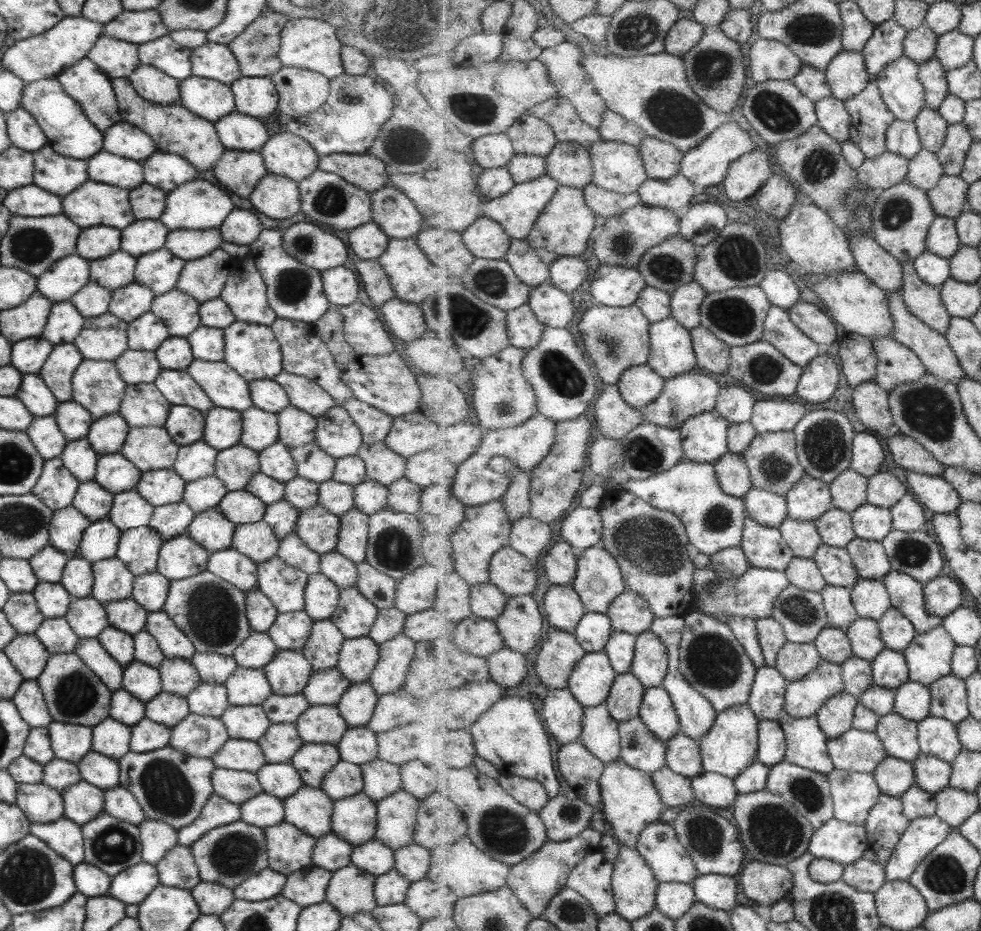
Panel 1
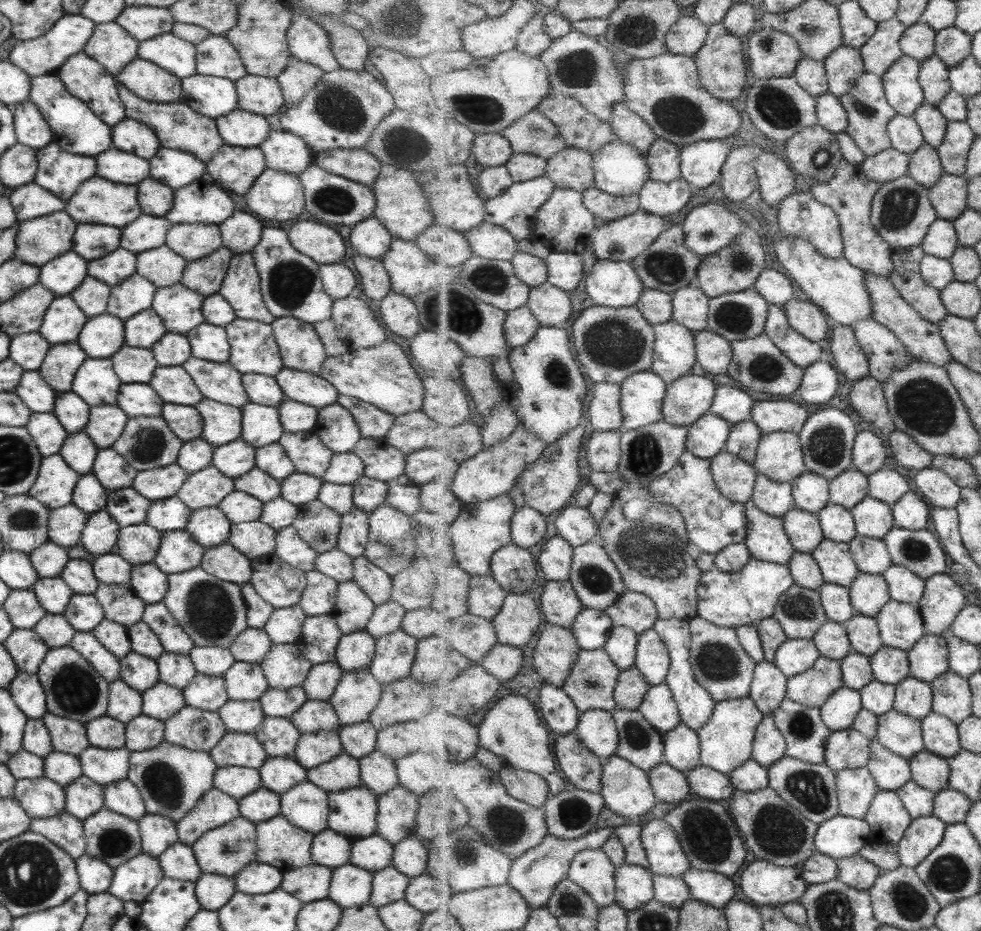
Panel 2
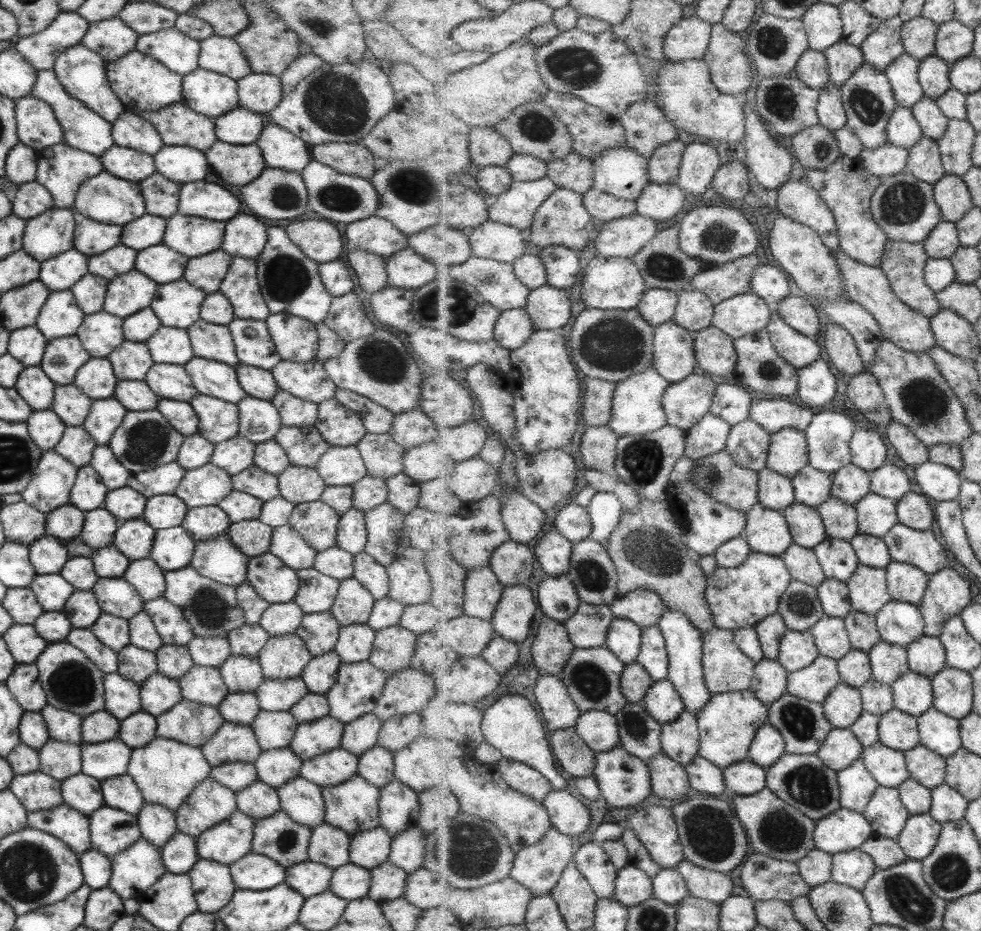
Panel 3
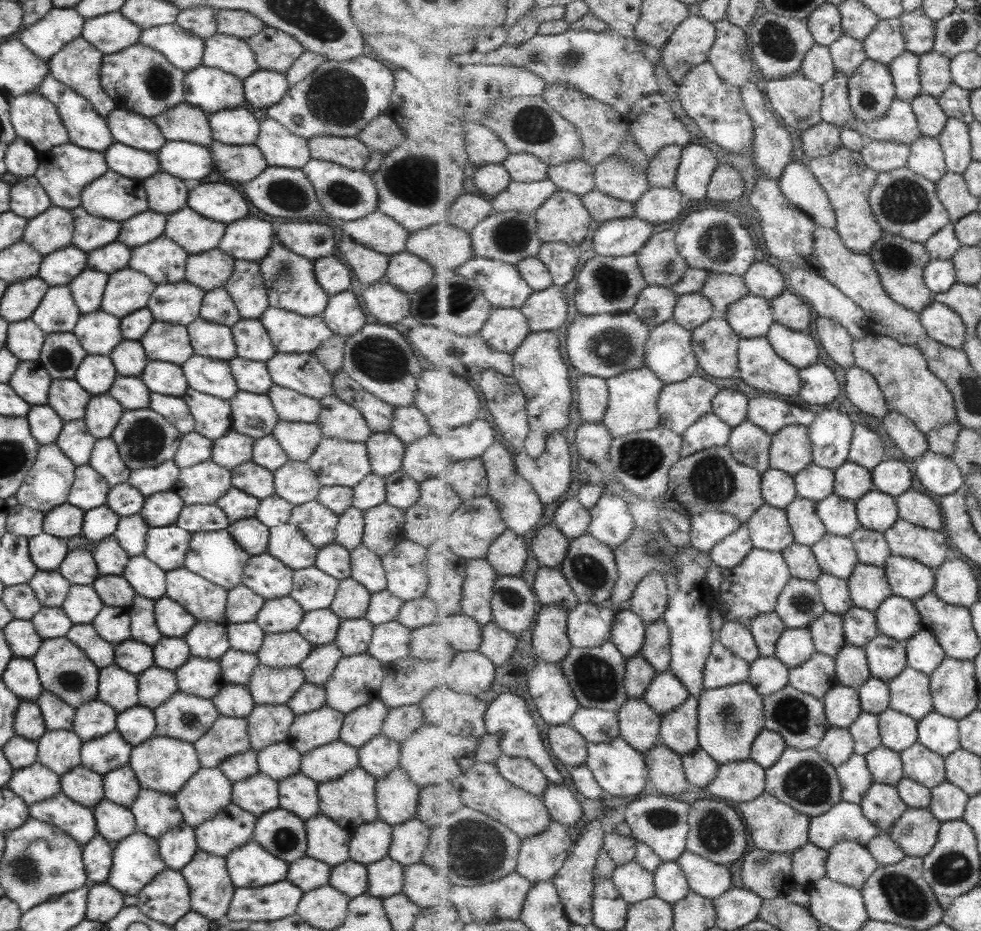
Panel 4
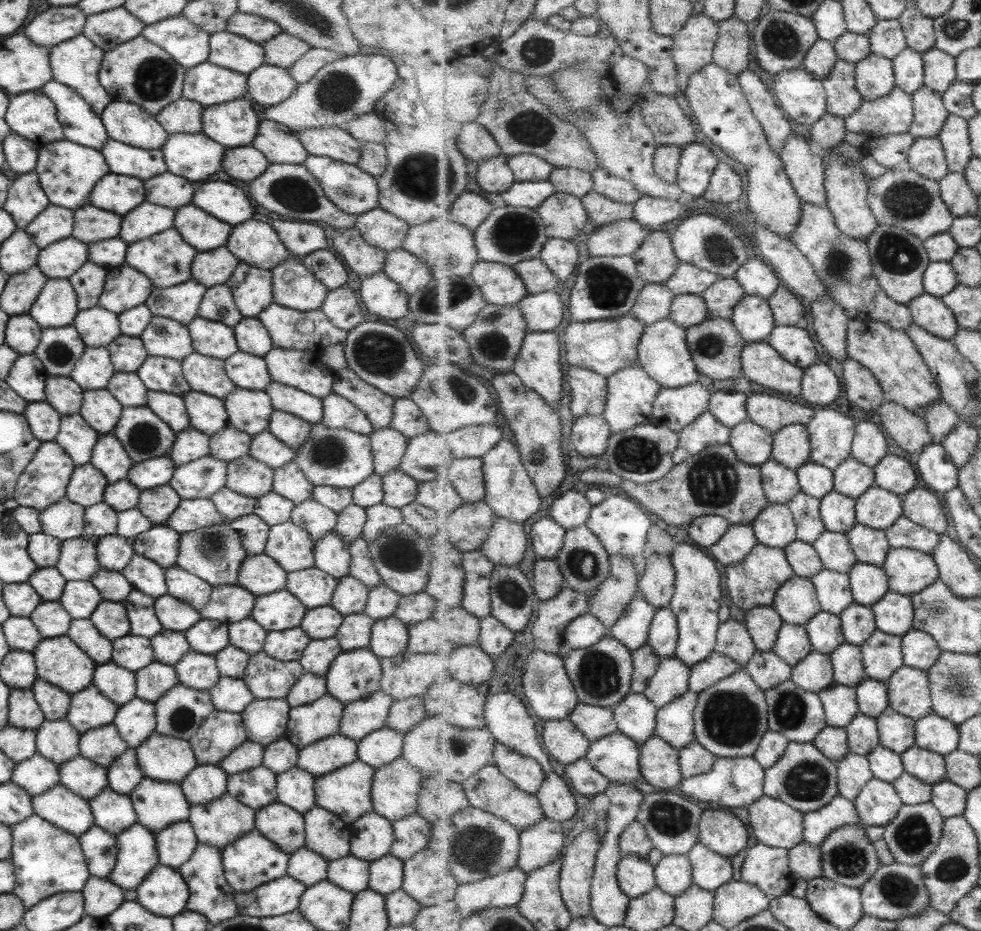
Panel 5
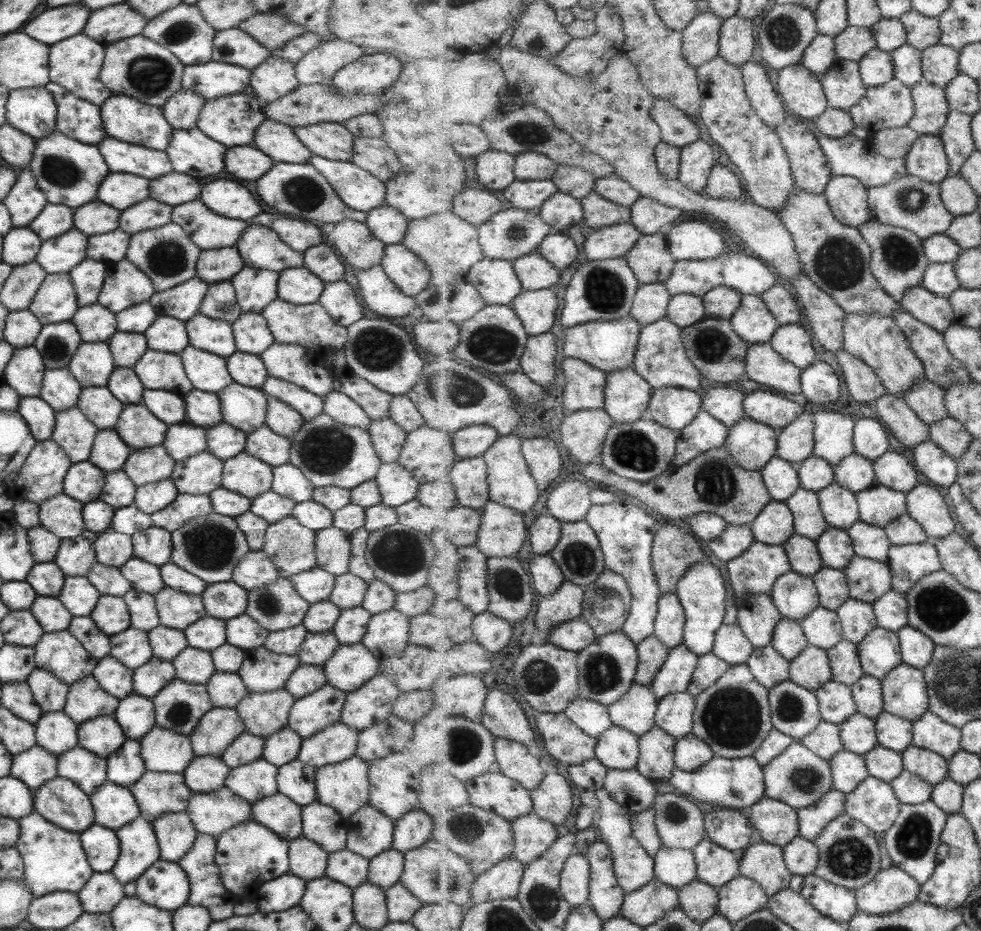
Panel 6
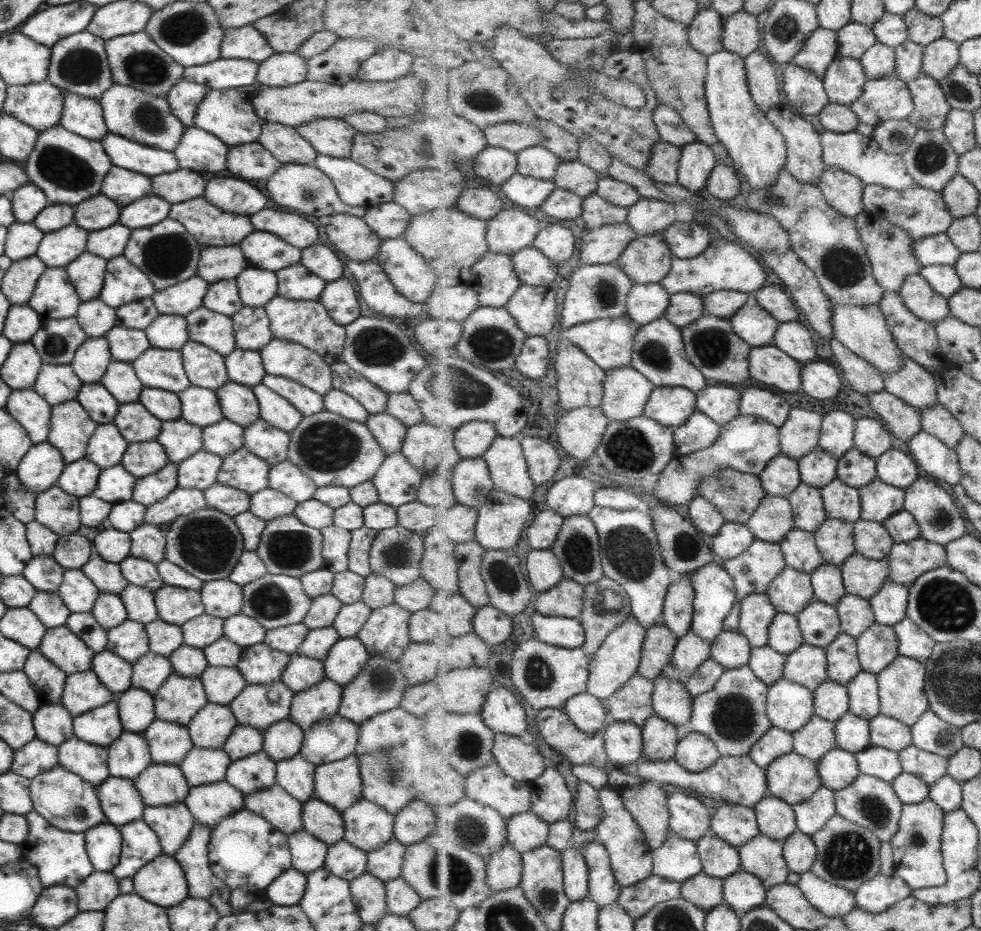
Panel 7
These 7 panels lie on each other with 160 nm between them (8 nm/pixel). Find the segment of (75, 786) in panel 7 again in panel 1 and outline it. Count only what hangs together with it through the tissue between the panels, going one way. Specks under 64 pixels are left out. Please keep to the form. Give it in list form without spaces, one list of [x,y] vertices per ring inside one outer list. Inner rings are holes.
[[[61,817],[45,824],[30,823],[28,833],[42,840],[74,867],[83,862],[82,832],[72,820]]]

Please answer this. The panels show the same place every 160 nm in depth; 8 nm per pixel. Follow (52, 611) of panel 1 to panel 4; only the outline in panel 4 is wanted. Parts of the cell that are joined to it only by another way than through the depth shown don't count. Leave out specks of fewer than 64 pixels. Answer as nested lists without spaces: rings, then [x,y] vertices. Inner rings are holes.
[[[37,571],[28,585],[37,597],[41,607],[60,607],[69,592],[70,582],[56,571]]]

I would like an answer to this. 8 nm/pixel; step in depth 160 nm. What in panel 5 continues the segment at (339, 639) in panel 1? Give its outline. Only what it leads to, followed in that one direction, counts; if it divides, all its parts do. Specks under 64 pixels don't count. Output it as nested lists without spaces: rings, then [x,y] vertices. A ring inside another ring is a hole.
[[[329,605],[306,609],[298,626],[310,640],[331,638],[337,632],[343,616]]]

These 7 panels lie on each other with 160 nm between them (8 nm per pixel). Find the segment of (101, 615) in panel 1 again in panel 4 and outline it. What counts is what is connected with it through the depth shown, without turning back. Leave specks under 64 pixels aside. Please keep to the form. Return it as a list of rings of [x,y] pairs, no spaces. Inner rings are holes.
[[[70,584],[69,592],[60,607],[71,621],[71,624],[75,625],[91,624],[103,605],[91,585]]]

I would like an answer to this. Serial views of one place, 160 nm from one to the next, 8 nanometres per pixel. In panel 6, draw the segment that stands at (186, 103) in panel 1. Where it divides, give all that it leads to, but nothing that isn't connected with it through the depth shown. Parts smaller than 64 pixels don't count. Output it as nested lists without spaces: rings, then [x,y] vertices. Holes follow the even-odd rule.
[[[209,61],[184,66],[180,88],[197,93],[205,101],[238,94],[249,84],[250,70],[235,64]]]

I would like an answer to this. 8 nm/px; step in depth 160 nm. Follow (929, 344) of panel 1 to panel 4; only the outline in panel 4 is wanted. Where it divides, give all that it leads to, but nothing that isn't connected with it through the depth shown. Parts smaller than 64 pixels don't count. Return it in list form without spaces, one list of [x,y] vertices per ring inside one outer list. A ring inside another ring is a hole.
[[[817,226],[816,232],[813,233],[813,240],[815,240],[815,256],[820,262],[818,272],[860,305],[877,332],[893,337],[901,341],[901,344],[917,345],[921,339],[928,337],[928,332],[921,322],[920,313],[905,308],[905,305],[899,304],[889,296],[870,253],[853,251],[845,244],[836,228]]]

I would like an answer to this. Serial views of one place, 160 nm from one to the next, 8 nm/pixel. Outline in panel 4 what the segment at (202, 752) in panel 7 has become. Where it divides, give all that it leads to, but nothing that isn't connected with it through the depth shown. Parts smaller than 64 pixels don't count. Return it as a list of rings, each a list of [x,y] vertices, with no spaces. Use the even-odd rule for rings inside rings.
[[[201,768],[174,794],[182,822],[191,828],[231,803],[232,782],[218,769]]]

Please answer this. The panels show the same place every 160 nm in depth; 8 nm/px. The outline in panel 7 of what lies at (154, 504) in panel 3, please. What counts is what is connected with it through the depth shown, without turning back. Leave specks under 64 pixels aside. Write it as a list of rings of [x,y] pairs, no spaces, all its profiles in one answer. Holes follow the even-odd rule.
[[[168,463],[161,470],[137,478],[132,491],[131,501],[147,507],[165,499],[176,487],[177,466]]]

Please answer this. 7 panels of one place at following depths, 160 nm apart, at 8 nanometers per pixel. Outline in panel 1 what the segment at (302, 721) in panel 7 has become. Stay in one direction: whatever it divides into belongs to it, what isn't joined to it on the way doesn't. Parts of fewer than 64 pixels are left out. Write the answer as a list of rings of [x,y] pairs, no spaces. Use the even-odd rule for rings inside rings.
[[[303,743],[289,763],[297,771],[304,785],[320,788],[322,777],[339,761],[338,750],[332,744]]]

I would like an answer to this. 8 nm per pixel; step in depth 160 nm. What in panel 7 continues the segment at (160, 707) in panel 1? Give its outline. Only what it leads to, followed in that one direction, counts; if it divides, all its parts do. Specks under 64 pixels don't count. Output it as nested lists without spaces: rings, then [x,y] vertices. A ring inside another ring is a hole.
[[[148,650],[132,664],[130,685],[153,695],[171,673],[173,669],[168,657]]]

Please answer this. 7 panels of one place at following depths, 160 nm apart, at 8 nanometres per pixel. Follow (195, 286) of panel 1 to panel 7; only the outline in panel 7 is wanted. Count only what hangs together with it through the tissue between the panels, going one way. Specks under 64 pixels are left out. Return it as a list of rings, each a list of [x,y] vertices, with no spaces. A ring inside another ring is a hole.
[[[238,245],[229,248],[203,246],[197,261],[196,275],[207,283],[234,279],[249,266]]]

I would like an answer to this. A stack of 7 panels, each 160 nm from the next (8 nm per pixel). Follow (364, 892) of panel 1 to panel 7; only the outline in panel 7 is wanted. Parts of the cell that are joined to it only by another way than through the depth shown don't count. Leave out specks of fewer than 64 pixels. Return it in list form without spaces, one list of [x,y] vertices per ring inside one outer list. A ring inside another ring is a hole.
[[[340,840],[328,845],[323,867],[337,878],[353,880],[366,872],[366,852]]]

